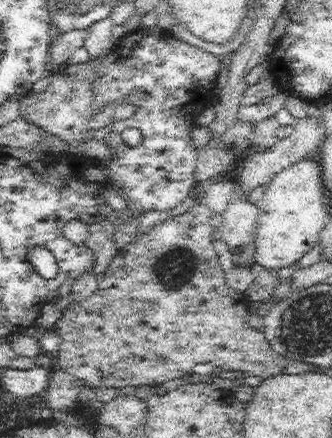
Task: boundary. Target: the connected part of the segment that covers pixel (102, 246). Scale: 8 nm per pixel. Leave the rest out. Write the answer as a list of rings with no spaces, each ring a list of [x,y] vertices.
[[[105,217],[89,224],[89,237],[84,245],[94,255],[92,270],[98,278],[102,277],[108,264],[110,264],[110,260],[116,255],[116,247],[112,238],[115,226],[118,224],[118,221],[112,221]]]

